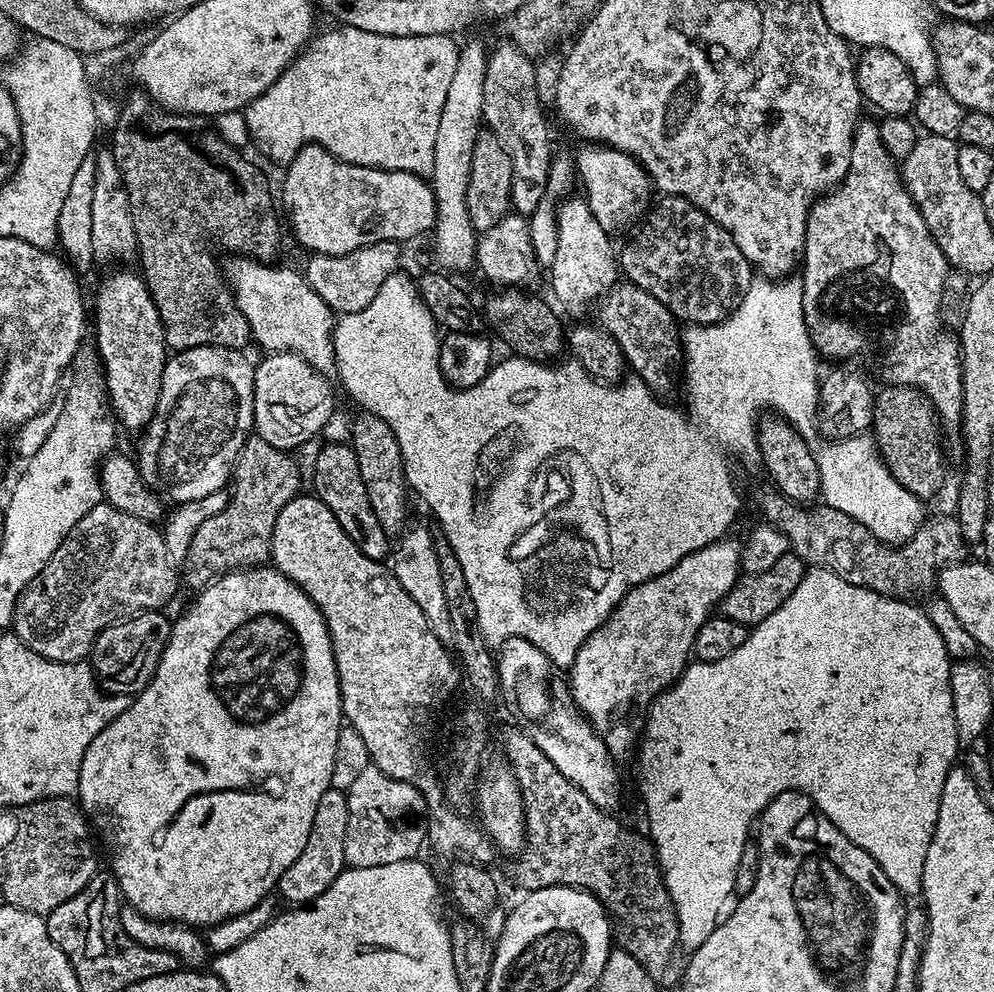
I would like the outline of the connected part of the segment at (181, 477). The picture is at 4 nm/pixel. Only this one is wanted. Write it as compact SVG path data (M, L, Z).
M202 346L186 348L167 357L157 409L140 436L140 456L135 457L135 462L144 483L169 501L172 499L176 504L185 504L188 500L206 498L206 494L221 491L229 483L236 458L254 428L256 370L253 361L248 361L244 355L243 351L235 348Z

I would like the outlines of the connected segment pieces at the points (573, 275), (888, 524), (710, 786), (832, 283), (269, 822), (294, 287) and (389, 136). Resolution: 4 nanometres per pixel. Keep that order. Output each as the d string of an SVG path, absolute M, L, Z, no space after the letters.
M576 195L559 201L556 209L558 248L554 250L554 262L550 265L552 292L568 308L591 305L618 280L618 256L614 250L612 253L610 234L598 224L585 197Z
M861 434L858 436L846 436L837 439L835 442L828 442L824 449L816 452L816 465L820 471L820 496L823 503L830 505L834 510L842 510L842 514L850 514L850 518L854 518L854 522L862 522L862 526L866 526L870 530L870 534L874 534L874 538L878 538L887 544L895 544L897 546L905 544L907 540L920 528L926 519L924 513L925 505L914 494L910 494L910 490L906 490L906 486L902 486L898 482L898 478L894 478L894 474L890 474L890 470L885 466L884 459L880 457L880 453L876 450L876 441L871 435Z
M809 567L794 592L770 614L770 618L749 631L746 642L742 642L734 654L726 654L726 658L718 658L714 662L696 660L689 663L684 673L652 701L635 753L636 772L640 775L640 796L648 811L646 832L656 846L656 861L660 863L664 885L668 887L672 905L676 908L678 934L685 949L702 946L702 942L714 934L725 911L724 903L728 899L731 901L736 892L738 862L742 862L742 850L750 843L748 831L751 828L753 831L754 821L768 807L768 801L783 792L795 790L806 793L823 816L830 818L834 826L838 826L848 838L862 846L870 858L878 862L878 866L882 866L886 878L890 878L890 882L894 882L905 897L921 891L920 878L926 862L926 850L938 822L942 782L946 782L946 774L957 763L956 748L961 747L954 726L954 706L950 694L953 661L948 660L948 652L952 658L968 658L978 648L970 630L958 622L948 603L942 598L935 599L928 604L927 616L907 599L883 596L854 582L846 582L846 578L838 578L838 574L825 568Z
M868 118L861 119L856 126L856 133L852 139L852 149L850 150L850 162L848 163L848 173L844 176L843 182L837 184L831 192L819 197L813 202L812 208L808 212L806 222L806 238L804 239L804 251L802 253L802 268L804 264L804 276L802 283L804 293L802 294L802 310L804 311L804 321L806 330L812 339L812 345L816 347L817 353L821 357L829 356L832 362L844 362L847 356L852 356L855 352L860 352L876 336L876 312L880 316L888 316L895 308L900 308L900 321L893 328L888 328L881 334L880 348L884 351L884 365L880 372L885 376L889 385L905 384L908 388L917 388L923 392L932 407L936 409L939 419L945 425L961 423L963 415L963 366L960 364L960 342L955 335L940 329L940 295L944 292L944 275L950 272L948 260L942 254L942 250L934 242L922 214L916 209L916 203L910 198L910 194L904 189L904 183L900 178L897 161L893 160L890 154L886 154L886 146L882 146L879 123L871 124Z
M257 566L227 572L193 596L196 597L192 605L172 620L172 633L152 681L135 693L128 709L111 720L98 738L86 746L76 796L95 835L100 835L108 847L108 856L112 859L110 871L127 903L129 900L136 911L149 916L153 922L174 920L177 924L211 926L254 907L279 885L286 866L302 854L302 846L306 846L306 838L310 838L310 826L314 826L318 801L332 787L334 749L338 747L338 730L342 727L344 711L326 622L312 599L276 567Z
M232 258L222 268L227 287L234 293L238 310L242 310L250 326L252 340L260 343L265 353L292 352L320 372L331 373L336 366L332 345L332 309L322 302L322 298L318 298L303 271L272 266L255 258Z
M336 26L333 32L324 32L315 37L308 47L285 68L284 73L276 79L261 96L254 98L243 109L251 136L251 143L264 156L269 156L279 166L288 165L296 156L296 151L305 144L320 144L330 154L334 154L340 160L345 160L358 166L367 168L385 168L388 172L409 172L415 176L431 177L434 170L434 140L437 137L439 118L442 108L446 103L446 92L453 81L454 70L457 69L460 49L457 42L447 36L387 36L386 34L370 34L366 30Z

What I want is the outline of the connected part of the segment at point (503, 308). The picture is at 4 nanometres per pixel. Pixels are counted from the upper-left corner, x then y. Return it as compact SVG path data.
M506 286L493 292L496 293L484 304L484 314L497 336L510 348L509 351L528 360L543 361L563 349L563 331L555 326L558 318L542 299L528 296L516 286Z

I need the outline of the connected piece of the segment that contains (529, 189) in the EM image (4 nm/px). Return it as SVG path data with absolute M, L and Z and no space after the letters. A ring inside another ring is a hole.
M503 43L487 53L485 88L482 94L483 123L487 131L492 132L498 138L498 142L502 142L502 150L506 150L506 158L510 158L512 208L527 218L546 194L548 171L554 162L552 140L548 137L548 120L544 117L544 108L540 105L539 94L536 93L536 68L532 65L535 64L533 57L527 56L516 44Z

